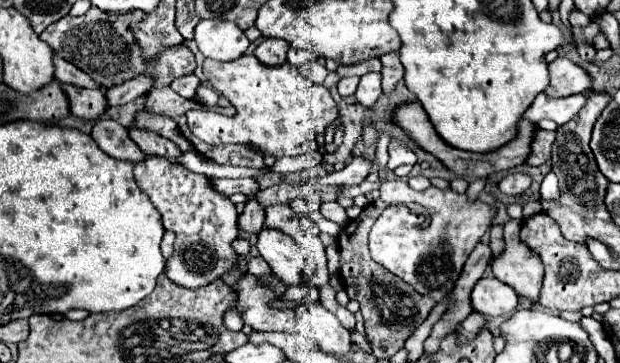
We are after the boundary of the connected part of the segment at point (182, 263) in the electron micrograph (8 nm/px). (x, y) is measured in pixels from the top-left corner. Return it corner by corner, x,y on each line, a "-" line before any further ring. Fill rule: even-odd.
151,157
135,165
135,181
161,213
165,229
177,235
173,245
175,251
165,265
165,275
175,281
175,285
197,289
233,271
239,259
231,247
231,243
239,239
237,211
227,197
219,195
211,187
205,175
193,173
165,159

